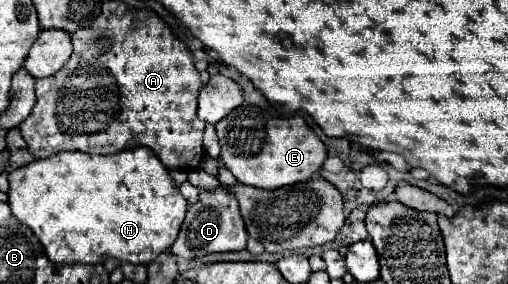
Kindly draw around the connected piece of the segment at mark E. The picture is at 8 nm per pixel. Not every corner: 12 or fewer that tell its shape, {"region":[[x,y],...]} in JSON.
{"region":[[241,106],[217,122],[247,186],[309,180],[327,150],[301,116]]}

